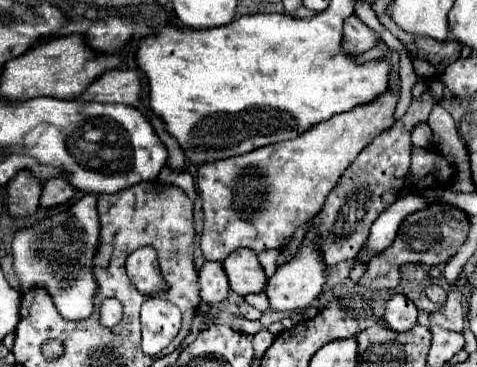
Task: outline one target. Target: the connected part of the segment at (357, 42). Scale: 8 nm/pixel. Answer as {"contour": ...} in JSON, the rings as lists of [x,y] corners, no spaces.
{"contour":[[[350,16],[344,20],[344,34],[342,34],[342,50],[346,54],[358,56],[376,46],[378,34],[370,30],[358,16]]]}

